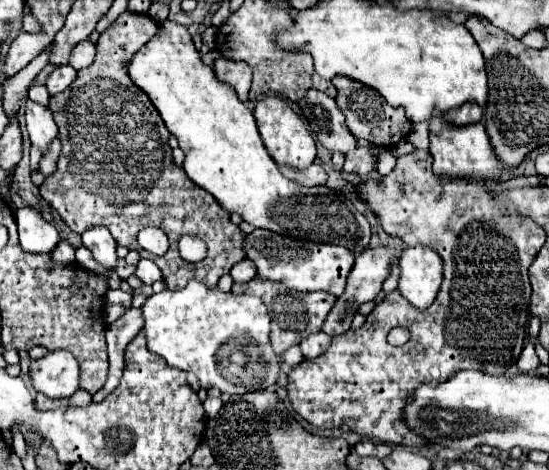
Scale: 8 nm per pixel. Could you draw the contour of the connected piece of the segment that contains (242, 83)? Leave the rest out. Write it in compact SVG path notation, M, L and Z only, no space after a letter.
M215 53L213 71L219 81L231 85L237 91L241 101L247 101L249 87L251 87L251 67L247 63L243 63L243 61L235 63L235 61L229 61L223 55Z

